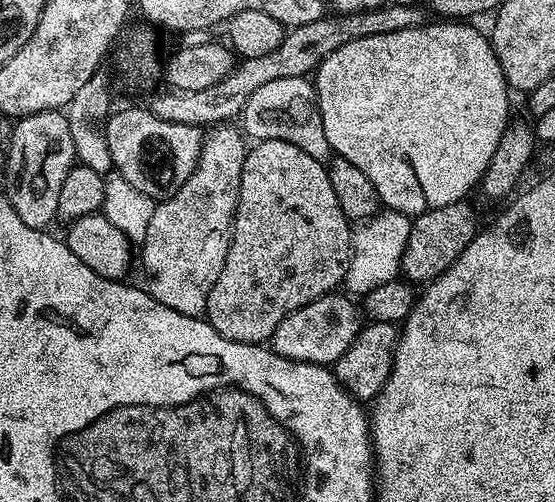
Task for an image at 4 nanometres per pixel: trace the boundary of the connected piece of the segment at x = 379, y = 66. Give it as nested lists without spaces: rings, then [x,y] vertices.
[[[427,23],[418,28],[396,31],[390,34],[372,35],[370,38],[356,39],[354,42],[344,43],[336,51],[332,51],[316,69],[316,90],[320,115],[323,117],[324,135],[327,136],[333,152],[337,156],[348,159],[372,179],[378,192],[378,200],[386,209],[395,209],[397,213],[417,215],[423,212],[424,204],[429,208],[444,207],[448,203],[463,200],[470,188],[477,186],[482,180],[485,169],[500,143],[502,132],[506,129],[510,116],[510,97],[506,76],[502,73],[500,63],[494,54],[494,47],[485,32],[473,29],[470,23]]]

